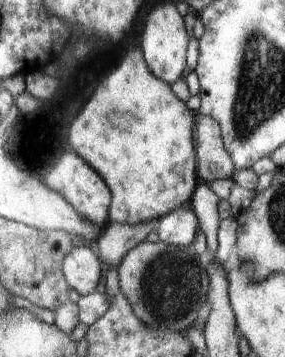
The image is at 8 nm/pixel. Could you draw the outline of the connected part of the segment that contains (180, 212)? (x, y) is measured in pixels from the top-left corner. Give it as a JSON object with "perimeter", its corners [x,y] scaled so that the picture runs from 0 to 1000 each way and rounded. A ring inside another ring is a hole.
{"perimeter":[[[628,580],[572,602],[551,633],[558,675],[621,689],[677,689],[691,661],[691,611],[663,583]]]}

